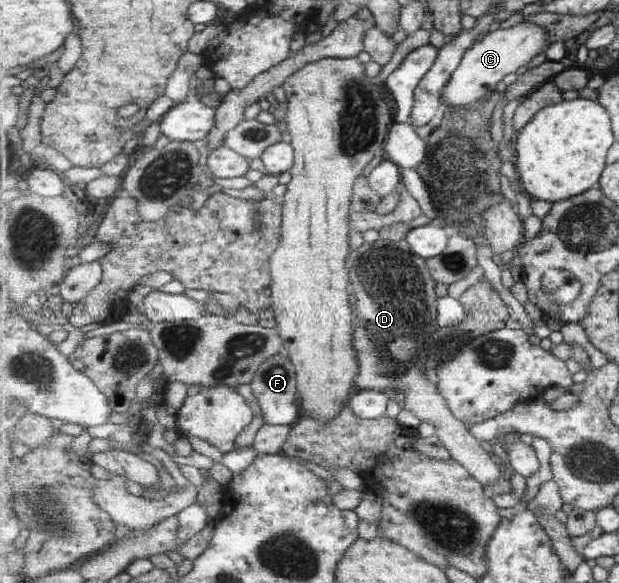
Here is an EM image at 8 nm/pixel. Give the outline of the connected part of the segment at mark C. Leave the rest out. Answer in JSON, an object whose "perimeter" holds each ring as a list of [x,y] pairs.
{"perimeter":[[[531,21],[521,22],[515,27],[497,29],[478,40],[465,54],[461,66],[453,74],[451,82],[445,86],[443,104],[445,109],[459,109],[475,104],[485,96],[496,95],[497,86],[505,76],[517,72],[519,68],[533,62],[549,46],[547,27]]]}

